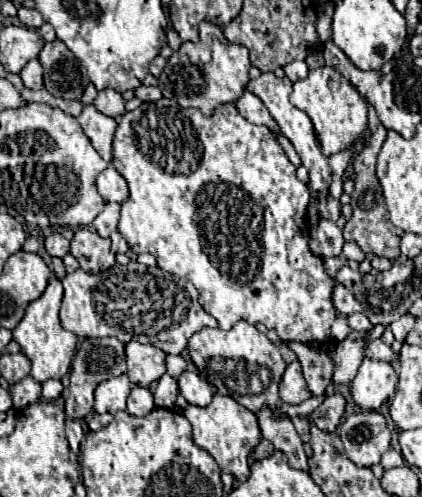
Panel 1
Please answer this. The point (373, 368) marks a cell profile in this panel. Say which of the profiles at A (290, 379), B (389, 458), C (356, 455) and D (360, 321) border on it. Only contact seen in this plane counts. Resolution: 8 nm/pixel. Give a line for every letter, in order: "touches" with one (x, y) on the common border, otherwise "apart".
A: apart
B: apart
C: touches (368, 410)
D: apart

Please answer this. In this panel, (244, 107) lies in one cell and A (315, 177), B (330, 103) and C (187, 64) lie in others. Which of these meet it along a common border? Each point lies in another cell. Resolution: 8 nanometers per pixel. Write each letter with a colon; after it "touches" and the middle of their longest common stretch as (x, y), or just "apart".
A: touches (266, 108)
B: apart
C: touches (240, 95)

